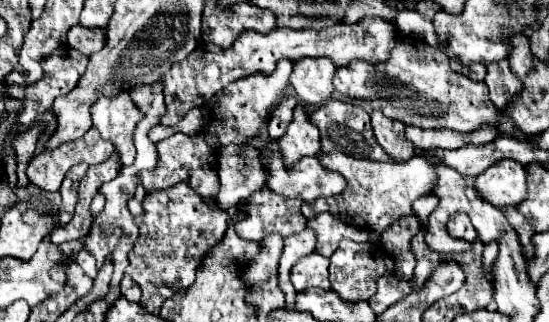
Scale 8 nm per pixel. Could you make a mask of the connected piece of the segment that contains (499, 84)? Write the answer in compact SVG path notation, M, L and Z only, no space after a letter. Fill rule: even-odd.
M507 59L489 63L485 83L489 87L489 95L493 103L497 103L497 107L501 109L507 109L509 103L513 103L513 99L517 99L517 95L523 89L523 83L511 73Z

